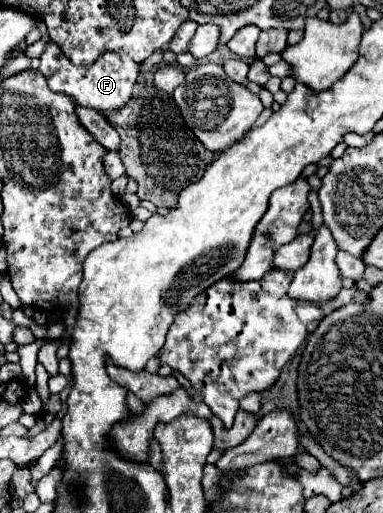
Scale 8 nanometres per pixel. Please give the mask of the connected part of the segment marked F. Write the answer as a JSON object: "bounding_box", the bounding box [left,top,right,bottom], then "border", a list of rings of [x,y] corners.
{"bounding_box":[39,41,139,113],"border":[[[49,41],[45,53],[41,55],[39,71],[45,75],[51,91],[73,97],[73,103],[79,107],[87,107],[87,109],[105,113],[105,111],[121,109],[123,105],[129,103],[129,99],[133,97],[133,85],[137,81],[139,65],[135,61],[121,59],[117,53],[105,53],[105,57],[99,57],[89,69],[81,69],[81,67],[71,65],[65,53],[53,41]]]}

